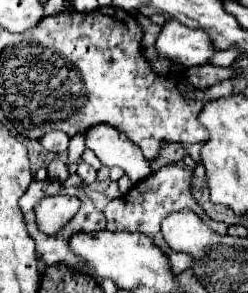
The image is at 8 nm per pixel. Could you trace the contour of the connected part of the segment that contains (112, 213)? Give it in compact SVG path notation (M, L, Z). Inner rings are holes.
M161 167L157 173L151 173L149 177L145 177L141 183L135 183L133 189L115 199L115 201L109 201L107 205L107 229L109 231L127 231L127 233L143 233L143 235L149 235L153 239L153 243L163 251L163 255L169 259L169 265L171 265L171 271L173 273L181 273L185 269L191 267L191 259L185 255L185 253L178 253L171 251L169 247L165 247L165 241L161 237L161 221L165 215L173 213L173 211L179 211L179 209L191 209L195 211L213 231L217 233L227 233L229 225L227 223L219 223L219 221L213 221L211 217L207 217L207 213L197 205L197 201L193 199L191 195L191 171L189 169L181 169L181 167Z

